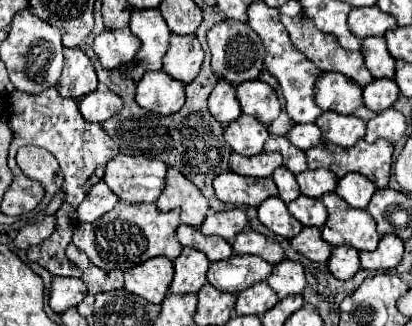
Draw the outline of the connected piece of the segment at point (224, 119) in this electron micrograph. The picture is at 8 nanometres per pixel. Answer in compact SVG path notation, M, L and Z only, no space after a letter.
M219 80L219 84L213 88L209 96L209 112L223 126L235 122L241 116L241 106L235 96L235 88L231 84Z

